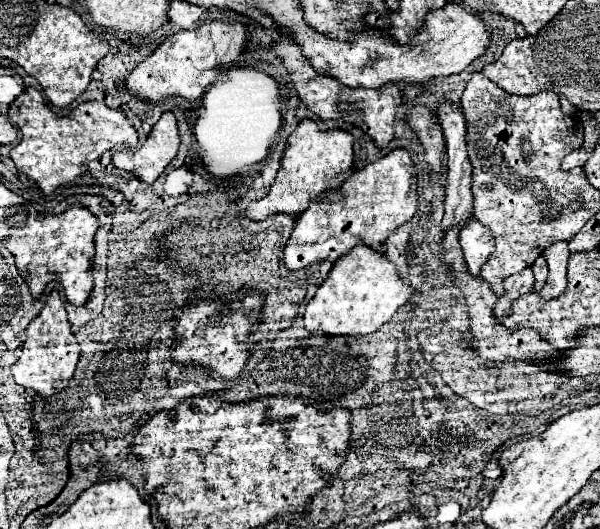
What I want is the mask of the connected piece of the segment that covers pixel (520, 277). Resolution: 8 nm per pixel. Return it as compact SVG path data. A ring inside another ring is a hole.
M527 267L521 272L507 277L503 282L506 291L504 291L504 295L498 297L498 301L496 301L494 317L496 317L496 319L504 317L504 313L508 313L508 305L510 305L516 297L520 297L520 295L524 295L524 293L530 293L530 291L532 291L532 285L534 285L534 274L531 267Z

